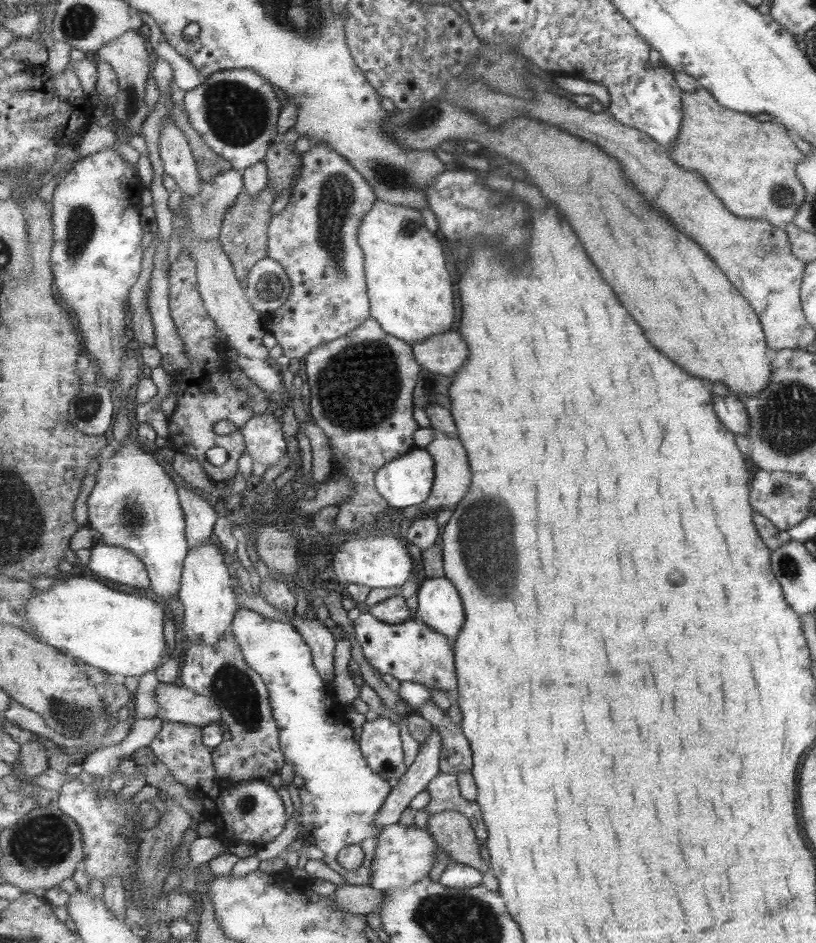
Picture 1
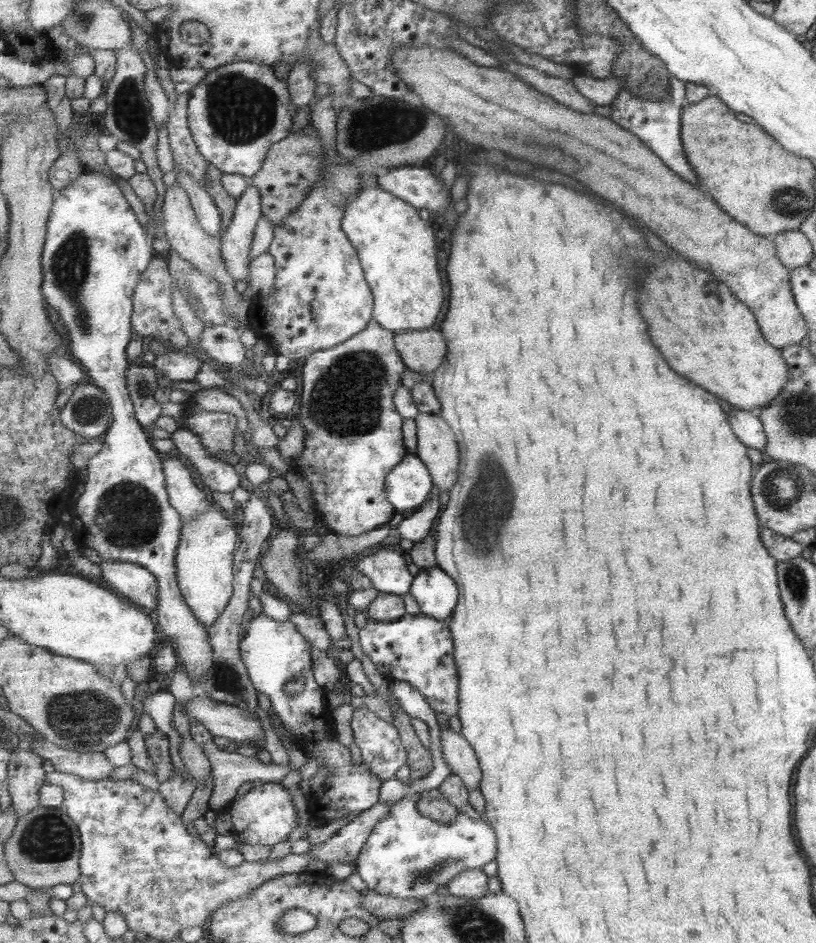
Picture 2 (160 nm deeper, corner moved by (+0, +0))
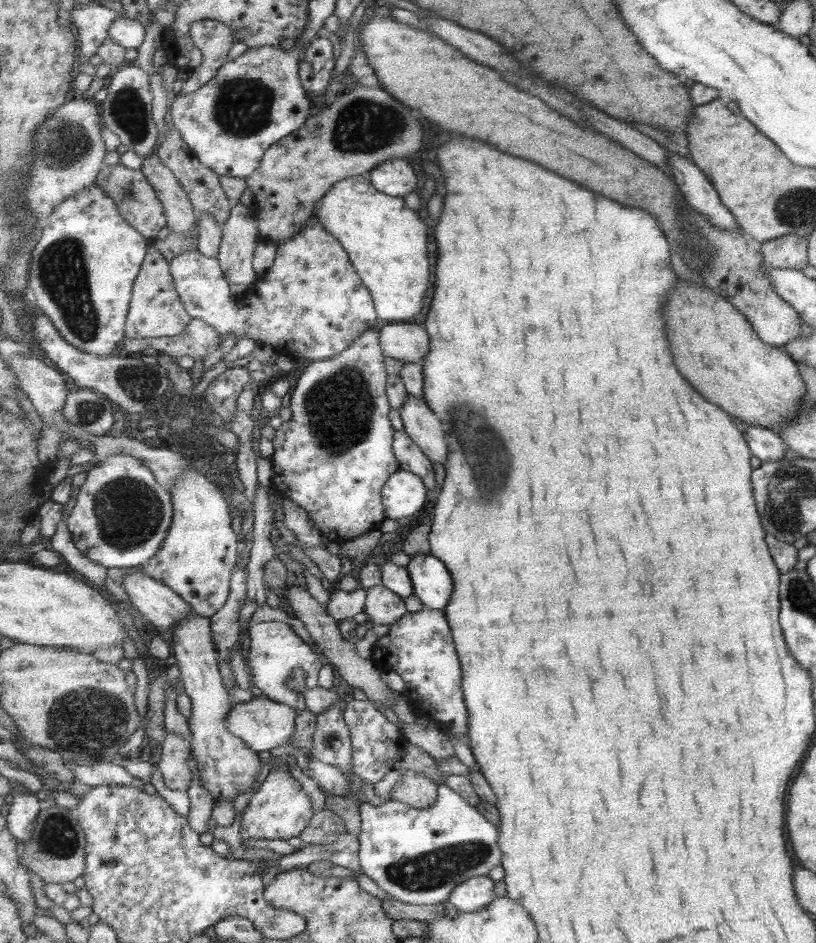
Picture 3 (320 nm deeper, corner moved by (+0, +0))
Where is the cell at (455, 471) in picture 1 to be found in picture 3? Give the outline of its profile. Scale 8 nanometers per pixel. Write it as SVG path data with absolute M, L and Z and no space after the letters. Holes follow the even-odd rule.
M408 394L399 409L406 433L434 463L444 466L449 449L442 420L439 420L425 399L411 394Z

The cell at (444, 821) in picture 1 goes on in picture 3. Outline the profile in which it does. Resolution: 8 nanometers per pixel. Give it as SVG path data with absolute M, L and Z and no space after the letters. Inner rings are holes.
M402 770L401 780L393 786L392 800L407 806L426 809L436 805L438 784L423 773Z

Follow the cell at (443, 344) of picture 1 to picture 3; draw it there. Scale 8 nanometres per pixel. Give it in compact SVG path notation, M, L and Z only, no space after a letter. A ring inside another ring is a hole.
M389 323L381 328L380 340L386 356L405 363L424 362L432 350L427 327L415 323Z

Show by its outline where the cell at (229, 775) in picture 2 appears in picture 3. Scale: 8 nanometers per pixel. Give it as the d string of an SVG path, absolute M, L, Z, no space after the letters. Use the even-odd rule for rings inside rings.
M313 759L308 763L305 772L320 788L333 796L345 797L350 793L350 781L335 766Z

